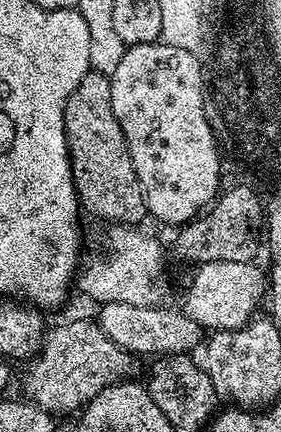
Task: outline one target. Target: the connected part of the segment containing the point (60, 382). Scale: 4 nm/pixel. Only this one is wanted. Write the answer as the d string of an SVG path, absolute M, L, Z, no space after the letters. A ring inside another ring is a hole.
M93 320L70 321L67 325L58 325L52 328L42 338L41 349L29 362L30 370L26 373L26 393L33 404L45 409L51 415L70 413L81 410L105 385L113 385L127 376L126 368L132 361L131 354L127 353L112 339L104 335L104 331Z

